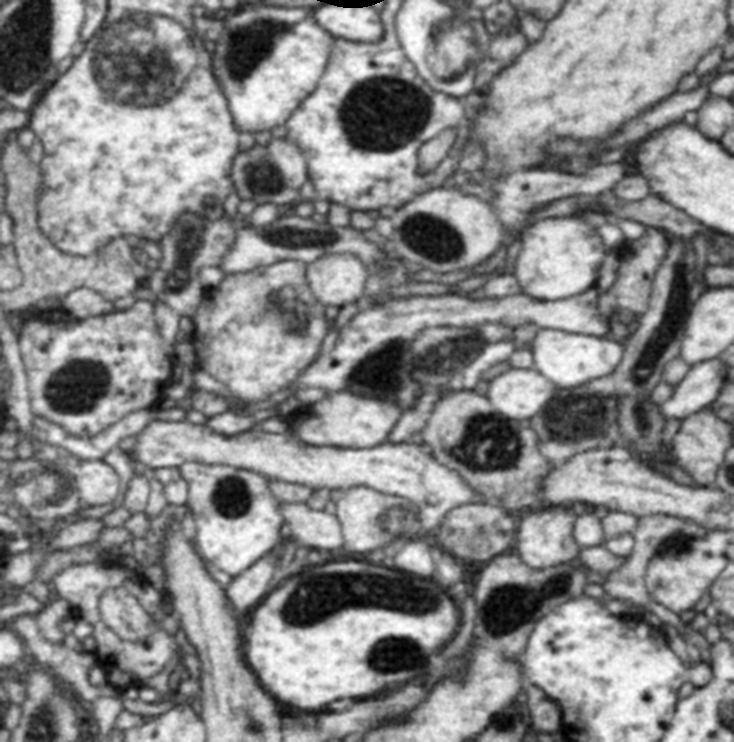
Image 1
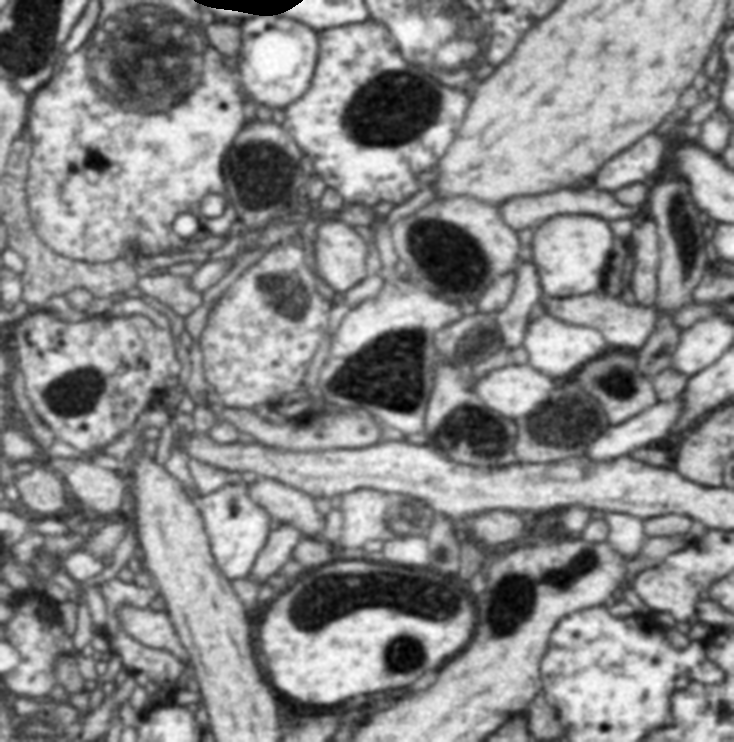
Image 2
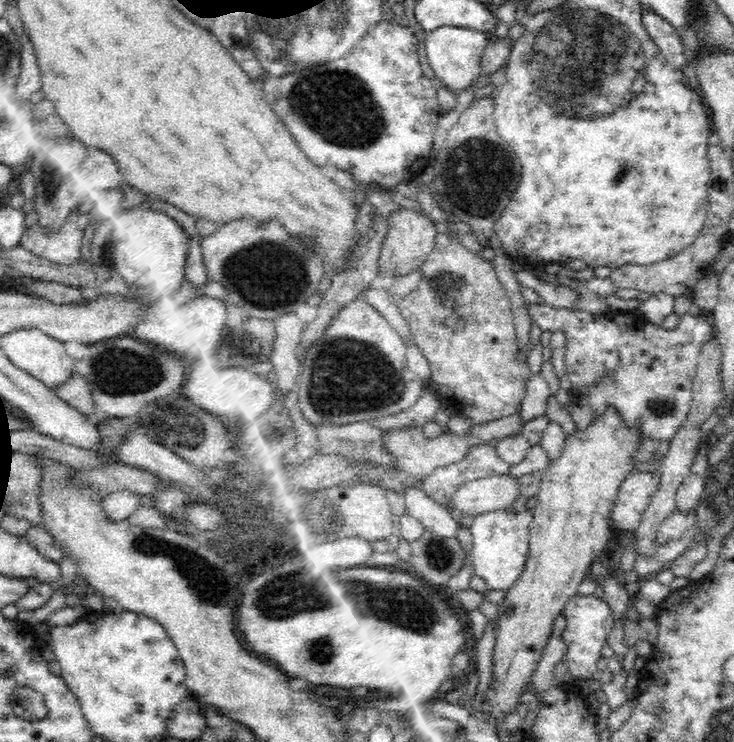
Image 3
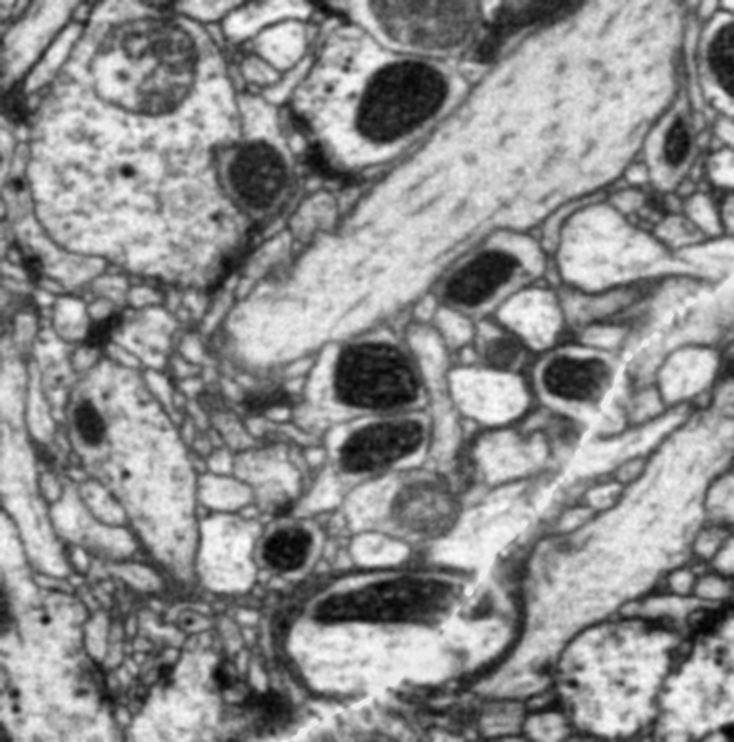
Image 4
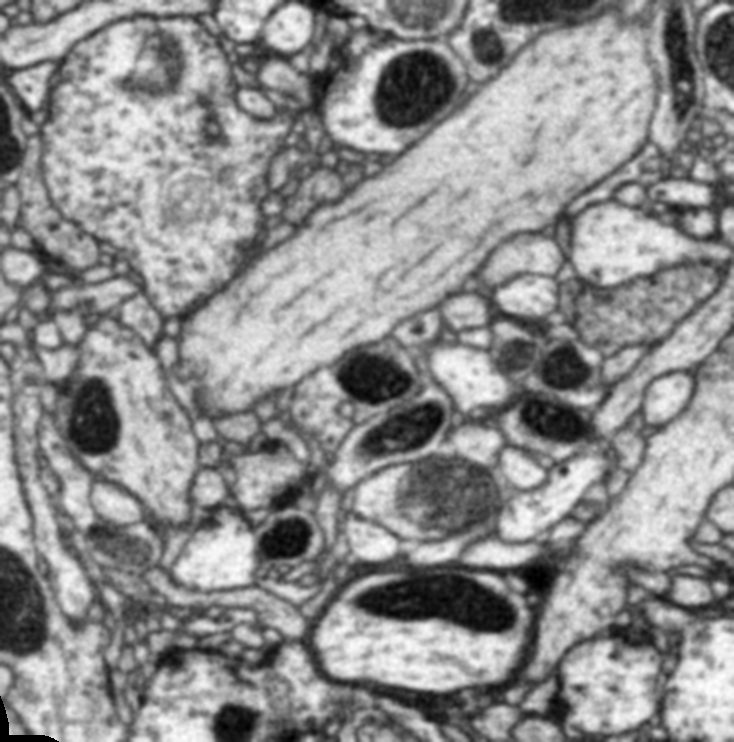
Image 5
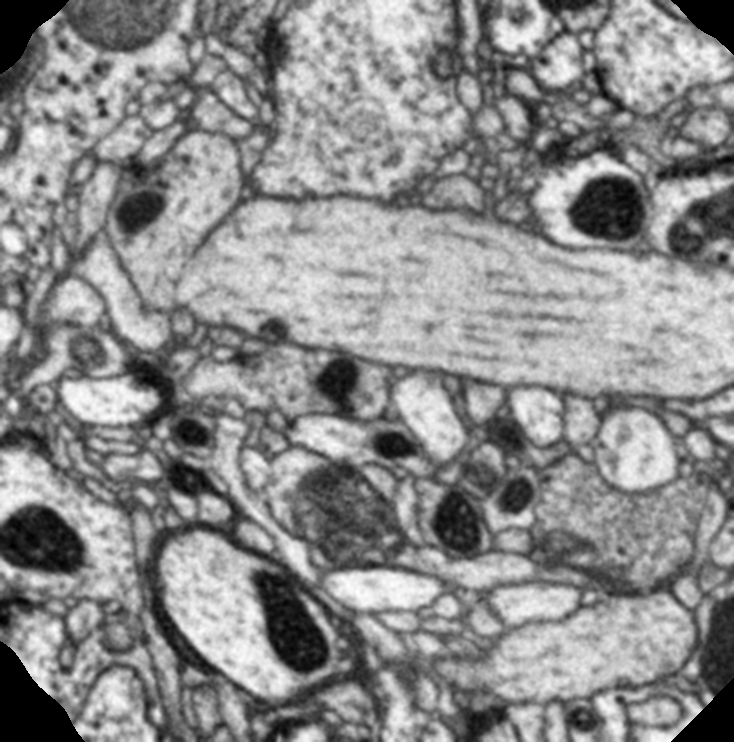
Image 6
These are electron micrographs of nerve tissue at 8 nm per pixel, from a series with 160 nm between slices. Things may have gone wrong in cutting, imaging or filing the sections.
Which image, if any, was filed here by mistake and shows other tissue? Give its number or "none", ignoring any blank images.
none

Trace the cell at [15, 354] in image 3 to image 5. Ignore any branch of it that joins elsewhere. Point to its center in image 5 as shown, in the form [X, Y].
[663, 401]

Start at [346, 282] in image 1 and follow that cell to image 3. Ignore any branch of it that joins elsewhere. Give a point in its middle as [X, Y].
[410, 238]

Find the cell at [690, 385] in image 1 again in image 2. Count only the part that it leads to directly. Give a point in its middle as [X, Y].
[638, 432]

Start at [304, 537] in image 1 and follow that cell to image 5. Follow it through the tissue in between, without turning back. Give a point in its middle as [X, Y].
[209, 489]

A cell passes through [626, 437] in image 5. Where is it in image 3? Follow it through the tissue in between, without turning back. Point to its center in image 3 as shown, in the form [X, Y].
[75, 391]

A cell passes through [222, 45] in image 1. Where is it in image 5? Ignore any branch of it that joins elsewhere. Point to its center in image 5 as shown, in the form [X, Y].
[290, 28]

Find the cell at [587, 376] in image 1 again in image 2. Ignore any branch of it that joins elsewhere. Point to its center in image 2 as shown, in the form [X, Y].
[556, 349]

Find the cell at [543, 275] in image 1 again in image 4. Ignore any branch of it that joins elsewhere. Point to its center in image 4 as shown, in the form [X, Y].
[598, 249]

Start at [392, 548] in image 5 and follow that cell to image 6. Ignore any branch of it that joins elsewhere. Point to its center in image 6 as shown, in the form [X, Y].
[253, 464]

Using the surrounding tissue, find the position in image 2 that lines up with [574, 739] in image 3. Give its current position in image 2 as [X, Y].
[162, 734]

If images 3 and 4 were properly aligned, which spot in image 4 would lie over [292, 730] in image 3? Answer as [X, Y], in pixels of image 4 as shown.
[443, 730]

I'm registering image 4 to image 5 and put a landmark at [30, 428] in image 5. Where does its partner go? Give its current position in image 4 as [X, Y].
[25, 433]

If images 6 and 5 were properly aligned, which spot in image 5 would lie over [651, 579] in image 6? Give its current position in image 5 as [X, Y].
[716, 321]

